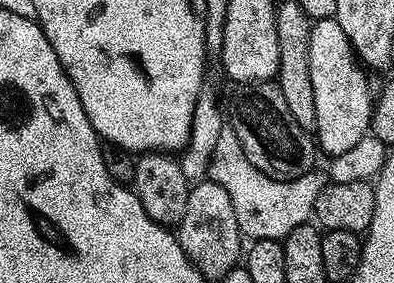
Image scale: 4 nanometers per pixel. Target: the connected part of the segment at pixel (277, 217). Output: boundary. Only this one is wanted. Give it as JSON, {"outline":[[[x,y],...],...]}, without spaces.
{"outline":[[[224,125],[215,144],[214,153],[210,156],[207,178],[211,182],[222,185],[230,201],[234,205],[234,213],[238,217],[240,234],[245,240],[278,239],[283,241],[290,229],[298,229],[298,225],[309,222],[313,218],[318,201],[318,193],[326,186],[326,179],[319,170],[307,171],[297,179],[275,179],[250,165],[250,157],[246,157],[246,149],[242,149],[242,141],[238,141],[238,133],[234,133],[231,125]]]}

